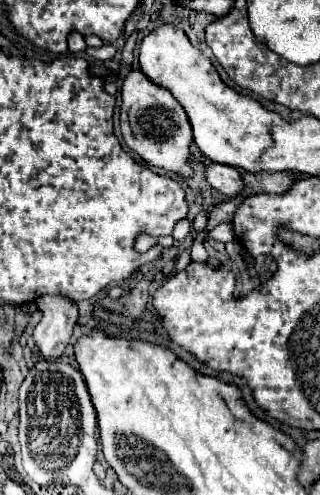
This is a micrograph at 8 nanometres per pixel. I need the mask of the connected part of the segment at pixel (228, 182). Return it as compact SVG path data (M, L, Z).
M208 164L206 166L206 182L222 192L224 196L236 196L242 192L242 174L238 168L228 166L228 164Z

